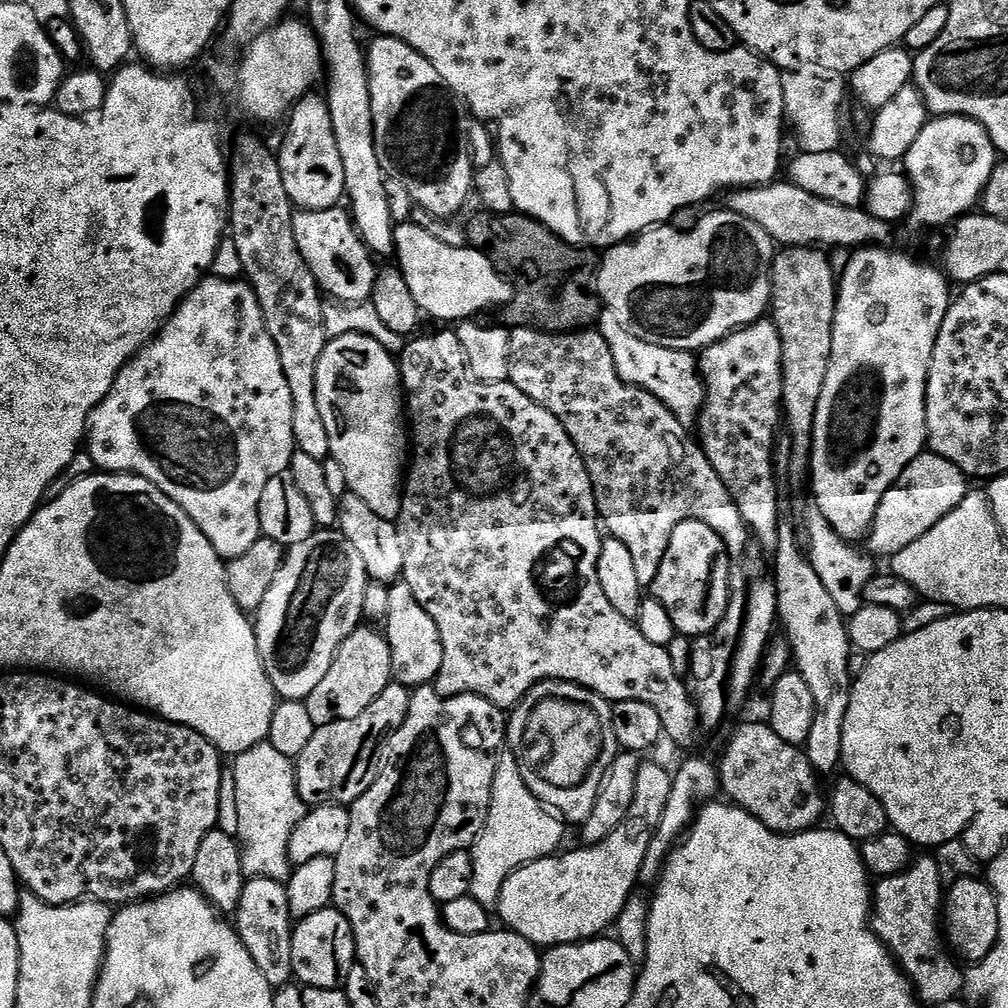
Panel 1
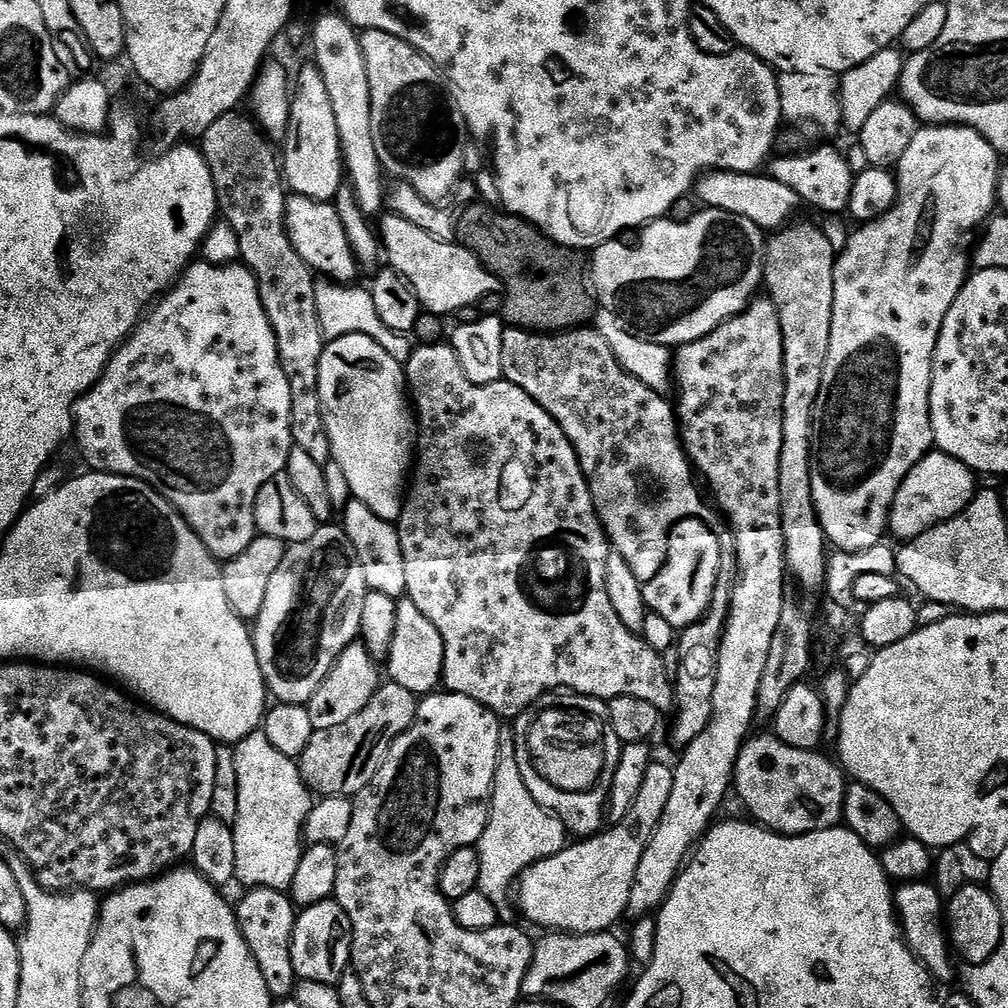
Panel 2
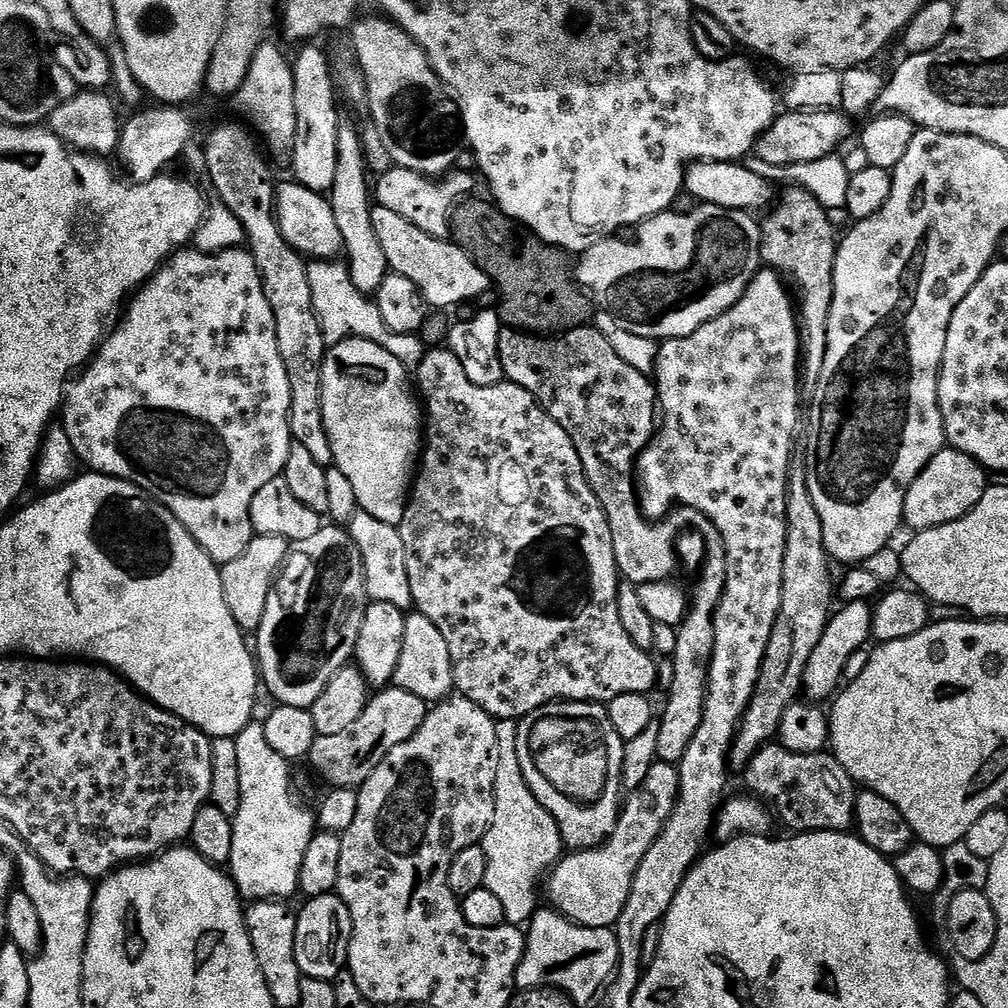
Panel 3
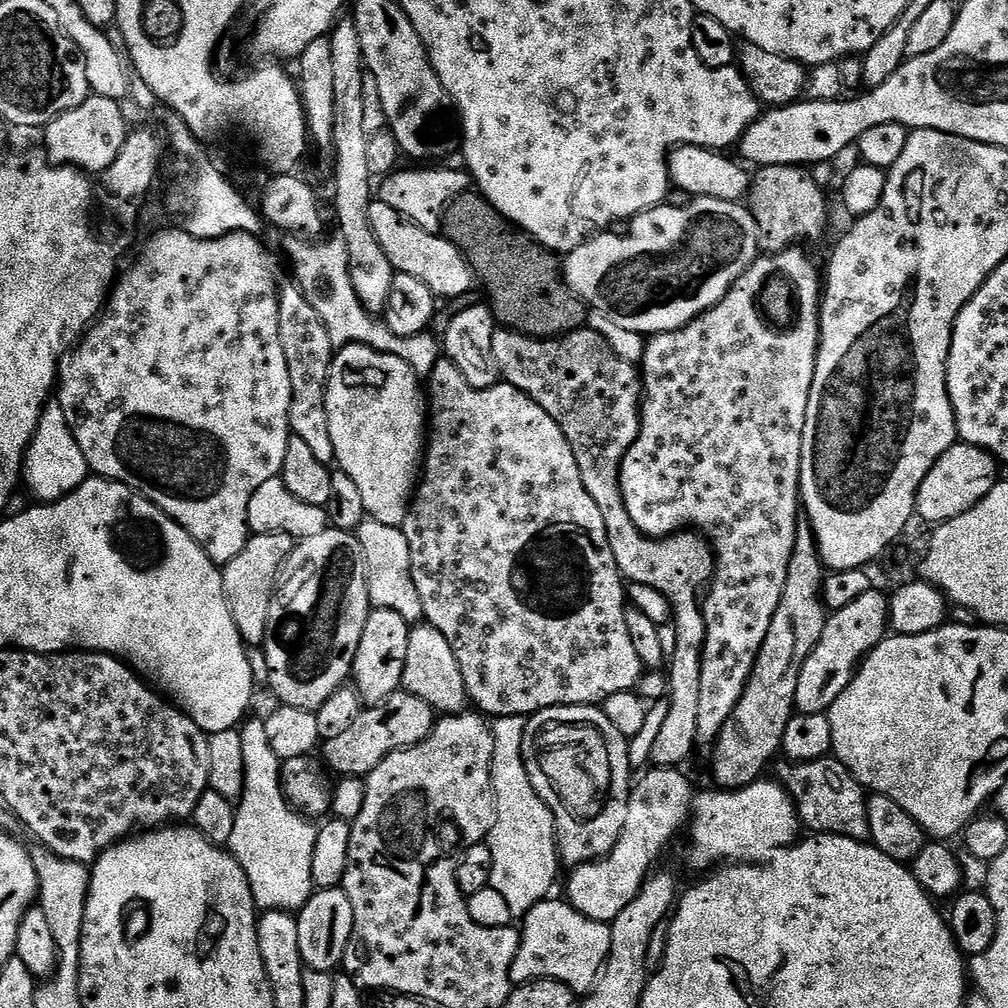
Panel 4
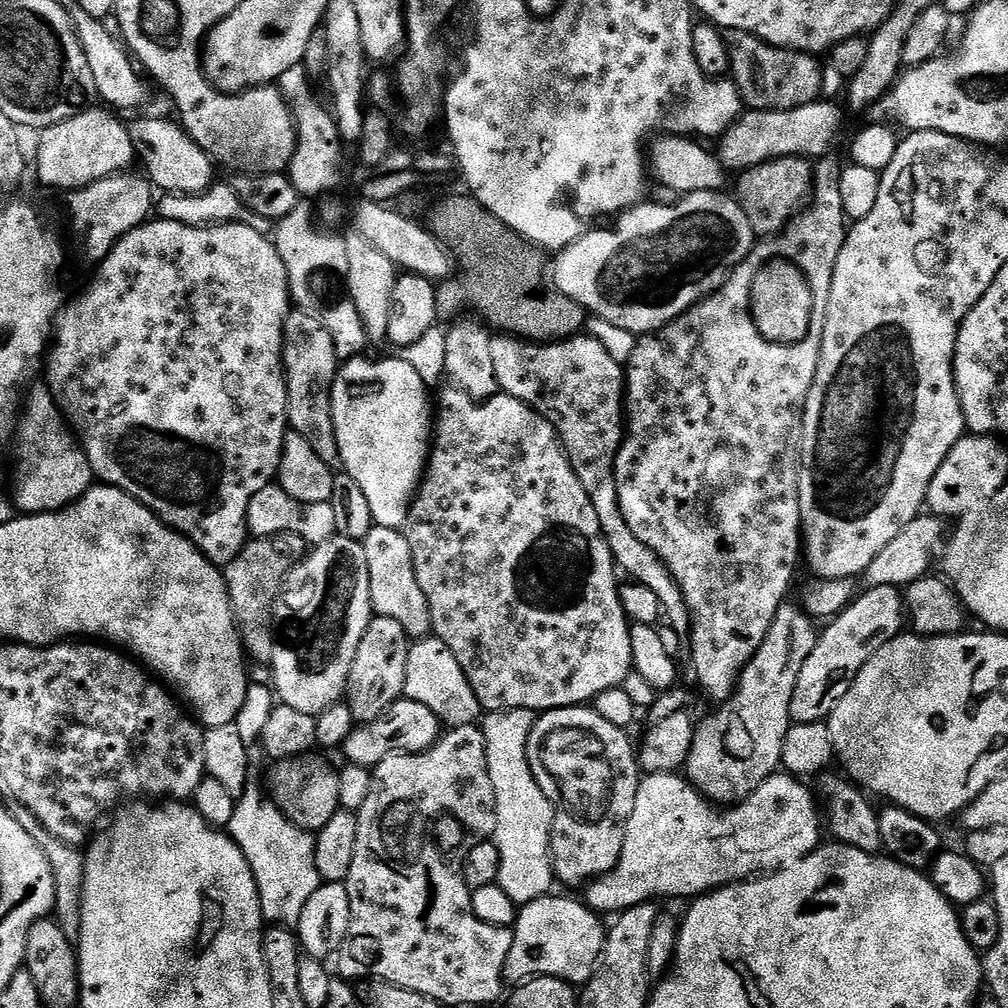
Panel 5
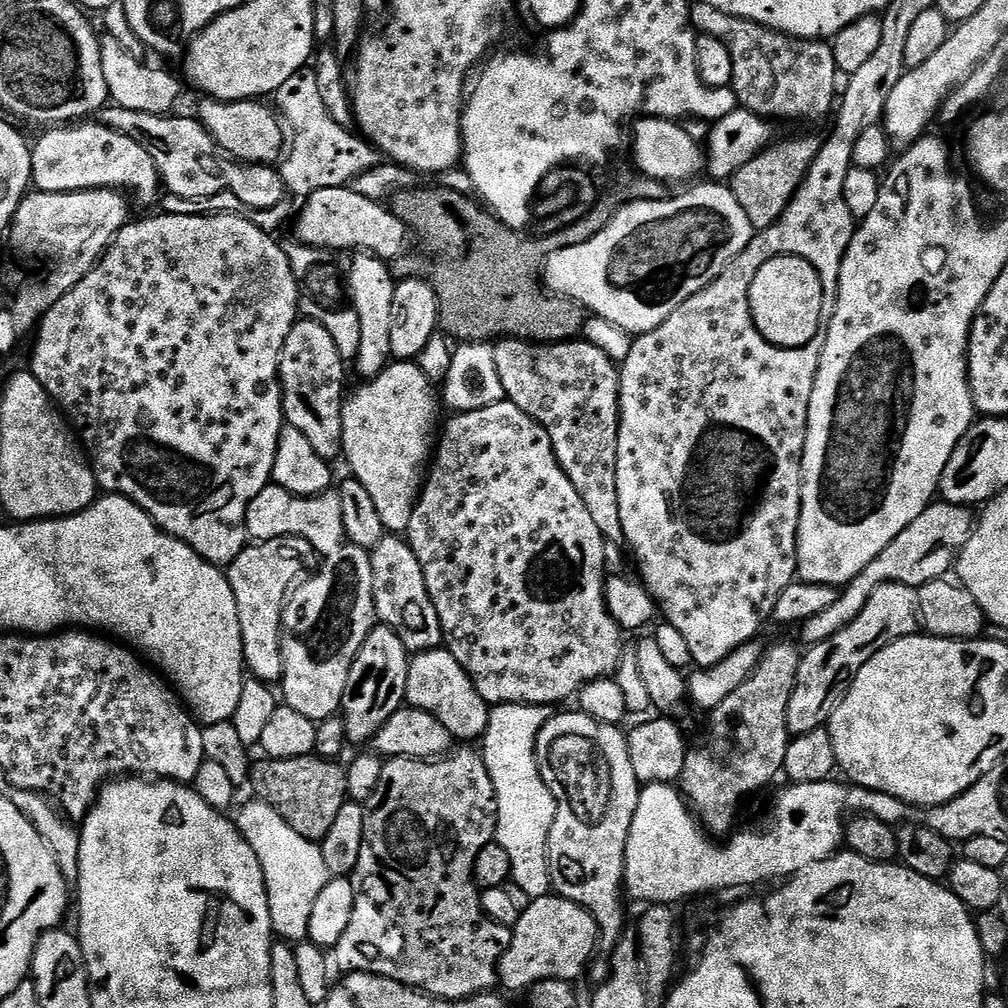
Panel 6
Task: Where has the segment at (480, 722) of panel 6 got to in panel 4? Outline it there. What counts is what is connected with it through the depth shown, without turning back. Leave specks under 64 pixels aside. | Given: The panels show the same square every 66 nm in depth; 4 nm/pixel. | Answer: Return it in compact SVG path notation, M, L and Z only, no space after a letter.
M427 622L412 628L402 688L403 691L422 698L422 702L440 714L465 711L469 703L468 691L462 682L462 670L458 670L458 658L454 658L450 642L446 642L446 638L442 638L442 634L438 634L438 630L431 628Z

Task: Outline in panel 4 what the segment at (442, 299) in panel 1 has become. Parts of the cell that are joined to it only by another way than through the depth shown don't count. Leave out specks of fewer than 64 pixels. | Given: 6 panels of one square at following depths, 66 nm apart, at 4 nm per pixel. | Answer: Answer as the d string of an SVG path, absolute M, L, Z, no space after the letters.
M379 198L373 199L368 217L382 250L386 250L386 258L390 258L397 272L410 274L410 278L418 278L418 282L426 282L437 298L464 296L471 290L472 284L474 288L474 273L468 261L443 235L420 229Z

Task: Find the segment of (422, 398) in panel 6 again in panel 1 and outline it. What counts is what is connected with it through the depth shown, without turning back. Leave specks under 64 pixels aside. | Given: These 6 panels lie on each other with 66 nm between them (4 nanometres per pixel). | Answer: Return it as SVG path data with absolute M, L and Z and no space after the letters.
M346 334L331 337L325 343L322 358L316 367L316 397L318 410L322 414L322 426L326 426L326 435L330 438L331 459L342 466L351 495L362 498L374 514L395 521L400 512L402 477L406 472L406 453L410 448L397 357L369 336Z

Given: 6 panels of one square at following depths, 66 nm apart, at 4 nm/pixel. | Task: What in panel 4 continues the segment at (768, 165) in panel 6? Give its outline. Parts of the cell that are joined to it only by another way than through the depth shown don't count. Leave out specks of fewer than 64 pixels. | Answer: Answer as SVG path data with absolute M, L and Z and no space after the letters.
M791 164L762 168L751 177L746 207L760 231L761 253L784 252L823 238L828 228L828 204L819 182L808 172L807 167Z

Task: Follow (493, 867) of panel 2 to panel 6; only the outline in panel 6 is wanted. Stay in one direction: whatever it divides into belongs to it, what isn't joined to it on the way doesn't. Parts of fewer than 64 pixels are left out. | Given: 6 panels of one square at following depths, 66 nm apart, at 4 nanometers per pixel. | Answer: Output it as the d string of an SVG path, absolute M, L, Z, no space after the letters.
M497 704L488 715L488 728L482 737L482 755L498 802L495 843L510 854L515 891L525 892L528 898L547 896L553 891L548 843L550 826L554 826L556 817L556 799L550 794L550 786L542 782L536 761L538 736L553 714L546 704Z

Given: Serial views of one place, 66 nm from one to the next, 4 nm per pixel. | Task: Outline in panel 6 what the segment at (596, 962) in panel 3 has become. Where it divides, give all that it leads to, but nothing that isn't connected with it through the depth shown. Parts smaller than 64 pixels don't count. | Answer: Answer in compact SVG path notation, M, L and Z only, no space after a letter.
M537 896L529 904L532 905L521 911L512 929L510 946L500 960L499 983L512 992L520 992L523 988L524 992L546 979L576 982L593 963L596 944L598 948L596 919L583 906L564 896Z

